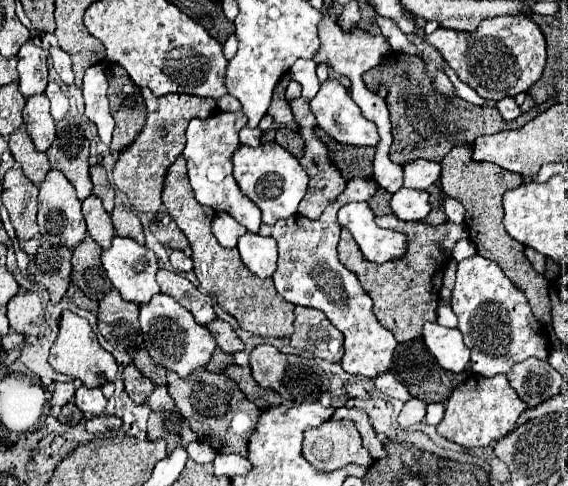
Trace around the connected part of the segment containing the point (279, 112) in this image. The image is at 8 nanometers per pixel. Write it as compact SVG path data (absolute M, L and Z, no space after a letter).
M277 82L275 90L273 90L273 100L271 100L271 106L267 108L267 114L273 116L273 120L277 124L289 124L293 122L293 112L291 112L291 106L289 102L285 100L285 90L281 88L281 84Z

